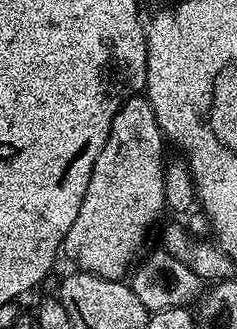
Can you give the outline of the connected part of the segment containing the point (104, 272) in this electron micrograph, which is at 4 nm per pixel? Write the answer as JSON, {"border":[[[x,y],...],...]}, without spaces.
{"border":[[[146,95],[128,96],[121,110],[117,110],[113,126],[109,126],[109,138],[105,138],[105,146],[101,146],[97,162],[93,162],[93,174],[89,174],[89,186],[85,190],[81,210],[77,210],[77,218],[73,218],[73,226],[69,226],[67,231],[66,247],[71,247],[71,252],[79,263],[76,265],[82,271],[92,272],[95,276],[110,280],[123,280],[140,259],[139,247],[146,242],[151,227],[159,220],[159,215],[165,212],[163,144],[165,145],[165,137],[157,126],[153,106]]]}

